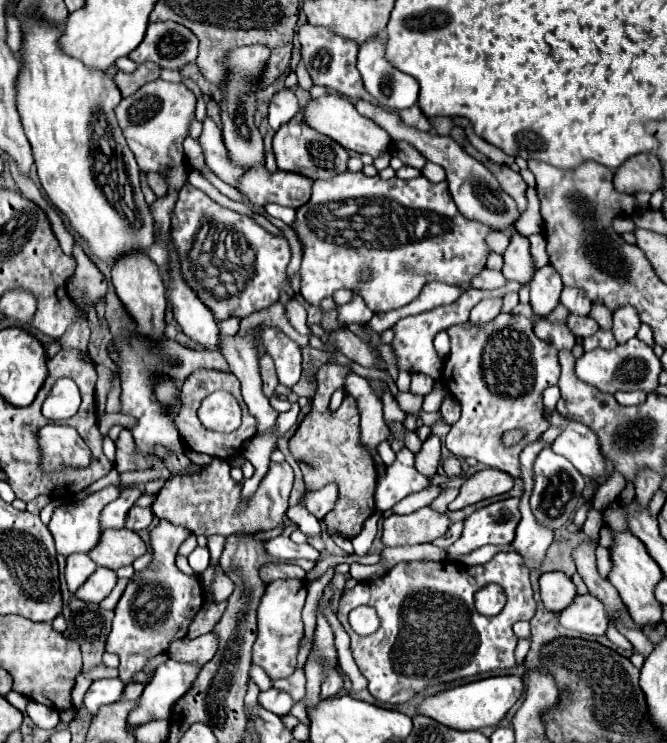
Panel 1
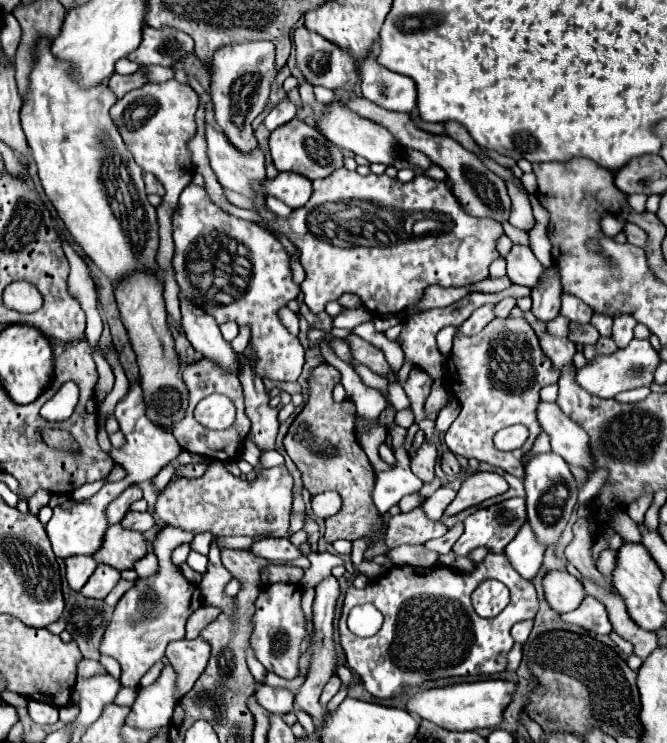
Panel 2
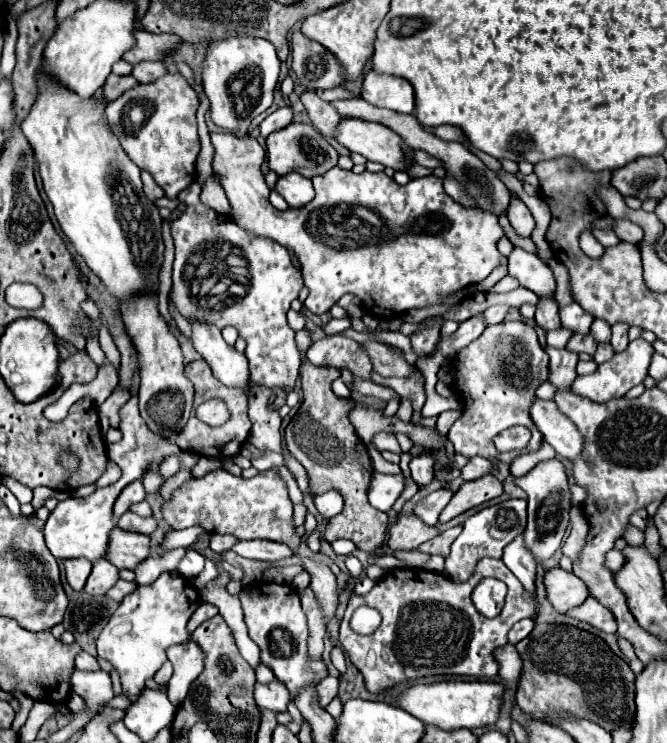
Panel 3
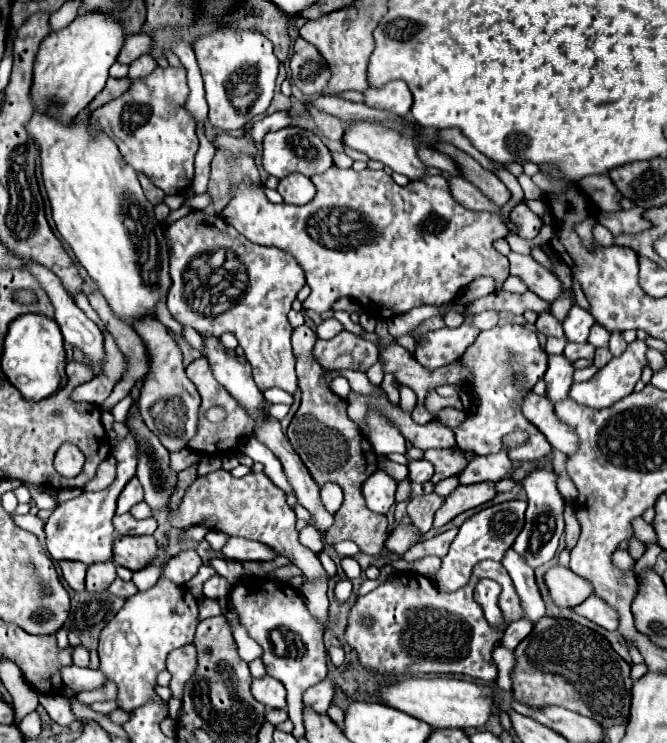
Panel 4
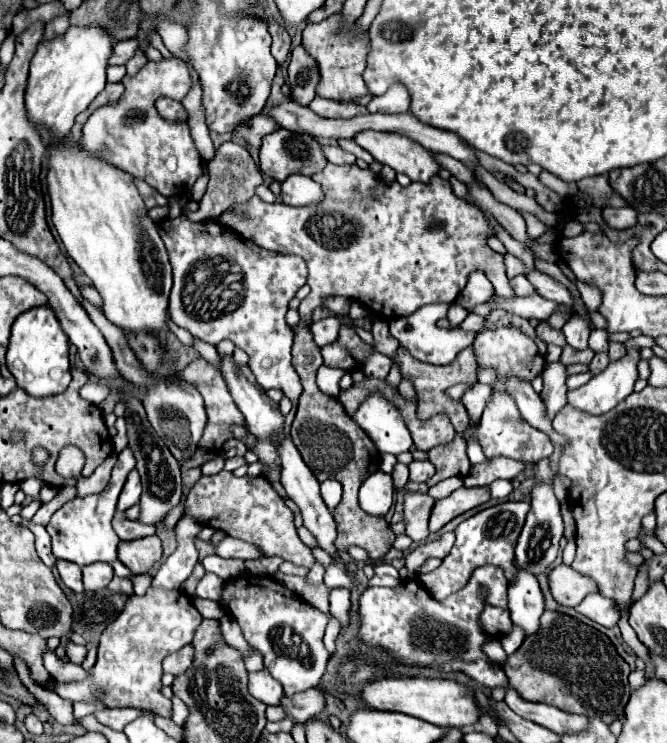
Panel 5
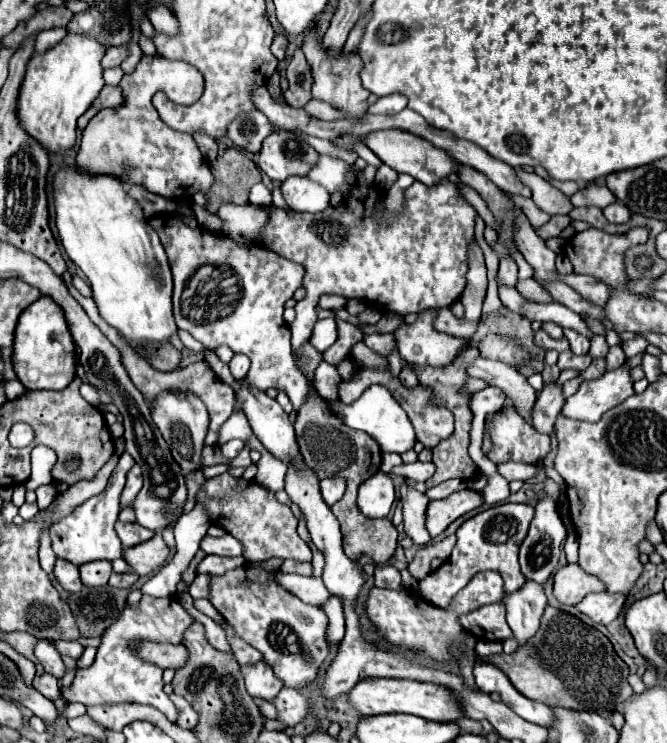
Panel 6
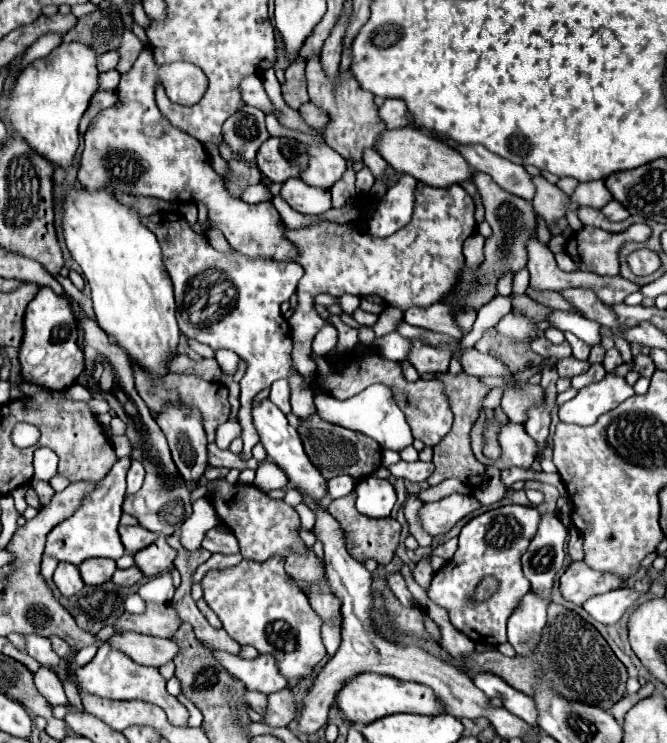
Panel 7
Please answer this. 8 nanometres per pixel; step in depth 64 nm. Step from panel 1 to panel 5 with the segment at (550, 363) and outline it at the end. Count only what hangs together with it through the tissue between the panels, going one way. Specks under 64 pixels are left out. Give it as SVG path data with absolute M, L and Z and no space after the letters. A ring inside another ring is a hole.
M496 328L496 330L478 332L474 340L474 352L476 352L476 360L480 366L492 366L502 376L514 374L522 380L532 380L544 370L544 358L538 354L534 340L516 328ZM494 384L494 396L488 402L480 426L478 428L468 428L466 436L472 436L474 432L478 434L478 440L482 444L482 450L486 454L486 458L498 458L498 456L506 456L512 460L520 460L526 464L536 464L542 458L548 458L552 454L552 440L548 434L532 428L518 412L514 400L510 394L504 392L502 384Z

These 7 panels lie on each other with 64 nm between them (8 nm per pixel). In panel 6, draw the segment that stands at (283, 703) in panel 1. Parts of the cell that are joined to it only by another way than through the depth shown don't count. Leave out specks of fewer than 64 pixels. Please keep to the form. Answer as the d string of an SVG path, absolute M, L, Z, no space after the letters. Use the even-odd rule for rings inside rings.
M260 660L256 664L240 666L240 672L246 680L248 694L254 696L254 698L272 700L282 690L280 678L276 678L272 668L268 668L268 664L264 664L264 660Z

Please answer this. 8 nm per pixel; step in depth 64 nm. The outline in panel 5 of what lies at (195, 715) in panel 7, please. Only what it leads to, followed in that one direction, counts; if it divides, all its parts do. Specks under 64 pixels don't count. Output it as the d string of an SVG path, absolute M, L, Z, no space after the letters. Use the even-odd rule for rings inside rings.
M172 696L172 704L174 704L174 708L172 708L172 720L178 724L178 726L184 726L186 724L186 720L188 720L188 706L180 700L180 698L176 698L176 696Z

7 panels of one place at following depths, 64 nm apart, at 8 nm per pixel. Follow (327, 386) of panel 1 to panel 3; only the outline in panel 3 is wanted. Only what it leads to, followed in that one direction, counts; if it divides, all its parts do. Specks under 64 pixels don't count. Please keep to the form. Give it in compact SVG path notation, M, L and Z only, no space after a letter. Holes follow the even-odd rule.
M306 328L296 332L296 346L302 356L302 366L300 366L300 380L302 380L302 392L304 400L300 410L294 414L290 424L286 426L286 448L288 452L306 468L310 476L310 486L314 488L314 494L322 494L324 490L338 490L344 496L344 510L330 518L328 524L344 524L344 532L324 532L326 542L334 542L338 538L348 538L352 540L360 550L364 552L374 552L376 548L382 546L386 540L386 528L388 528L388 516L380 510L374 510L368 504L366 490L368 482L372 476L372 460L366 452L366 466L356 458L358 452L358 434L354 426L348 420L348 412L354 408L354 400L344 400L338 398L330 384L340 376L336 368L322 368L314 366L308 358L306 352L312 344L310 332Z

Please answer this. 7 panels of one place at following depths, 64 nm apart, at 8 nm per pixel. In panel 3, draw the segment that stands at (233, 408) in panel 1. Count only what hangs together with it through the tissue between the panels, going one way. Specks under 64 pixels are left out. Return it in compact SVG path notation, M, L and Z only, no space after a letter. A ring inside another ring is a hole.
M208 400L196 408L196 416L210 426L220 426L230 418L230 412L222 400Z

